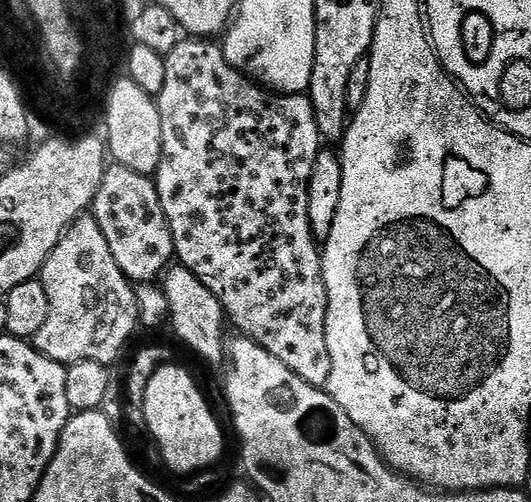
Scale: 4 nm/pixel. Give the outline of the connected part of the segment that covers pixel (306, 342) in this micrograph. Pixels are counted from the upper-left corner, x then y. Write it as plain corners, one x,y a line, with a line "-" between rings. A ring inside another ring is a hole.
182,38
174,50
164,57
166,62
166,82
160,95
155,97
158,114
162,118
162,158
158,170
154,173
158,198
162,202
162,210
166,214
166,222
170,226
170,234
176,247
175,259
196,275
198,282
218,298
224,307
225,317
237,329
239,335
258,342
282,366
294,370
298,378
310,382
310,386
327,389
330,378
330,350
326,346
326,310
328,295
324,281
322,252
318,241
310,230
310,218
306,214
310,174
314,170
314,158
322,150
322,137
318,130
318,122
314,118
312,101
304,94
281,94
271,91
254,80
243,76
230,62
226,62
223,47
208,38

